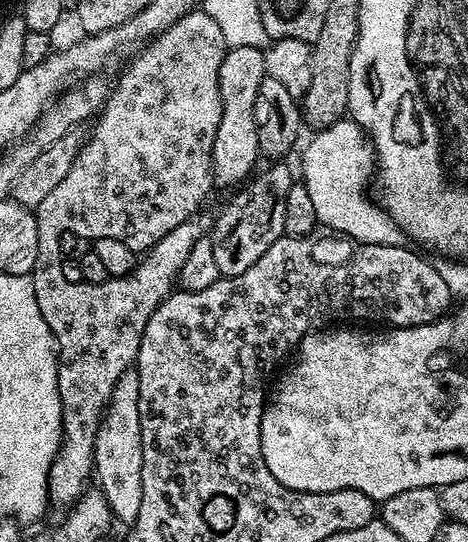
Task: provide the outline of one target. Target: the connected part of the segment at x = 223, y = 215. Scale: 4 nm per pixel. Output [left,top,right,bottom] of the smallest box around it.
[210,164,293,277]

